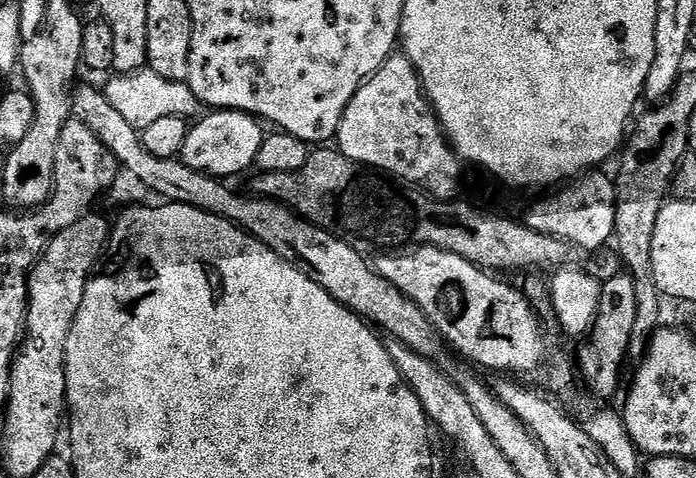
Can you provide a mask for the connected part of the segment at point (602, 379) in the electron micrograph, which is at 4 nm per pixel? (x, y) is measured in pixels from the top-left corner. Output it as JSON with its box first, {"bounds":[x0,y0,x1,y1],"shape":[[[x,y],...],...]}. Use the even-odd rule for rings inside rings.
{"bounds":[578,274,637,396],"shape":[[[621,274],[603,281],[600,286],[600,301],[596,311],[596,321],[592,324],[584,349],[580,352],[578,376],[588,383],[588,388],[596,396],[612,396],[620,384],[620,371],[629,359],[628,347],[634,331],[637,295],[634,282],[628,274]]]}

